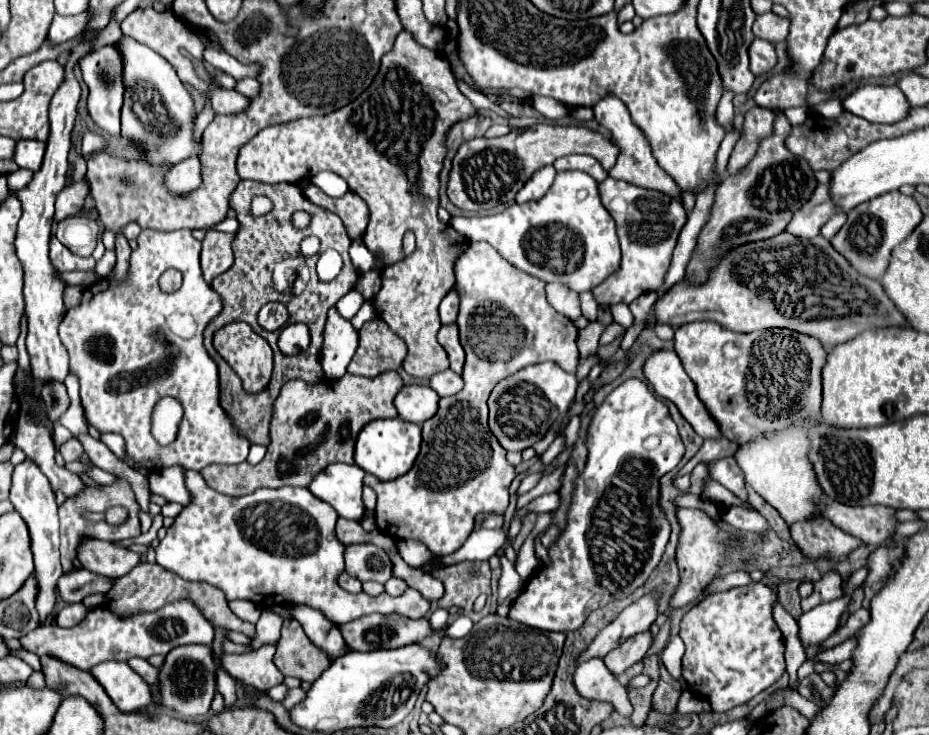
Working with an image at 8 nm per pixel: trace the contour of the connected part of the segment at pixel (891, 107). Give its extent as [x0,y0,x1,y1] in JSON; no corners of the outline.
[842,85,908,123]

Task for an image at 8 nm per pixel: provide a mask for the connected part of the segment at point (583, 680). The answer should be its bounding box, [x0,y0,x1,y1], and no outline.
[574,657,632,717]

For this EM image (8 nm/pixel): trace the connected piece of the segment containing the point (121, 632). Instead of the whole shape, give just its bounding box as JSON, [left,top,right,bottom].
[20,599,214,671]

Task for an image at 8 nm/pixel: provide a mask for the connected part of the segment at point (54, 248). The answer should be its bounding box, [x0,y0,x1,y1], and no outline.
[50,239,96,271]

